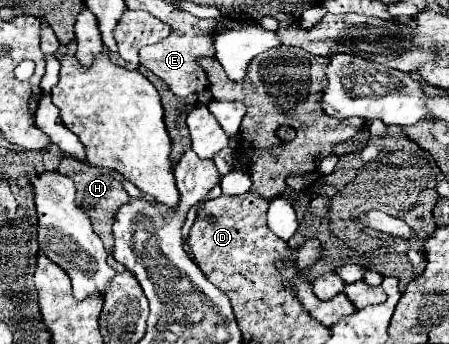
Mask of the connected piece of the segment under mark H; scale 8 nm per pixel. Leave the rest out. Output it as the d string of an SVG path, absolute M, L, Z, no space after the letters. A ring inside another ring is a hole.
M63 158L59 164L59 172L73 178L75 188L77 188L77 204L83 206L85 214L91 218L93 222L93 232L103 240L105 250L113 252L113 236L111 236L111 224L113 224L113 214L117 212L119 206L123 206L125 202L129 202L129 196L125 192L125 188L121 186L123 176L117 174L115 170L109 168L97 168L73 158Z

